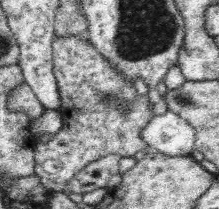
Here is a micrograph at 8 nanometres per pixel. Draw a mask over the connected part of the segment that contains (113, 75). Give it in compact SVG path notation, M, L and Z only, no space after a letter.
M54 38L54 74L62 96L64 127L49 143L36 145L35 175L51 193L66 192L66 185L89 163L116 154L134 156L146 149L140 130L156 115L147 96L138 96L106 59L85 38Z

